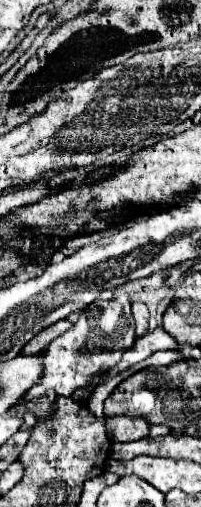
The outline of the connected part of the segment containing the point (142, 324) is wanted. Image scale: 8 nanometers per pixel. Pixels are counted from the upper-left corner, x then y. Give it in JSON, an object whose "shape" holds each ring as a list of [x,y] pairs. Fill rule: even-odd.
{"shape":[[[133,302],[133,318],[135,318],[135,324],[137,324],[137,334],[143,336],[145,332],[149,332],[149,324],[147,324],[147,306],[143,302]]]}

